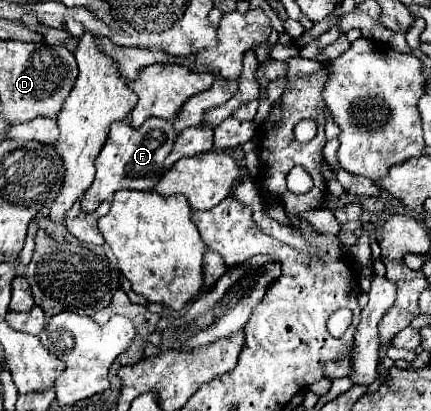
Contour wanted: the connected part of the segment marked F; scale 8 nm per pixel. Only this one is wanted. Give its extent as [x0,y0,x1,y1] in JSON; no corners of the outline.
[80,117,178,213]

